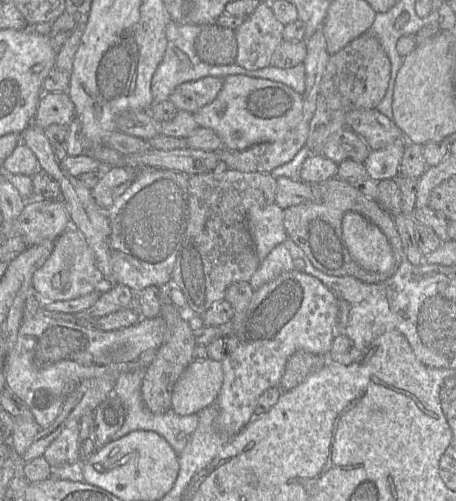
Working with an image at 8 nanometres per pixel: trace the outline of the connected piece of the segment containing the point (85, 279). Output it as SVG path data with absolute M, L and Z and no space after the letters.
M71 226L57 238L51 254L33 274L32 285L43 301L71 300L101 288L102 274L81 231Z

